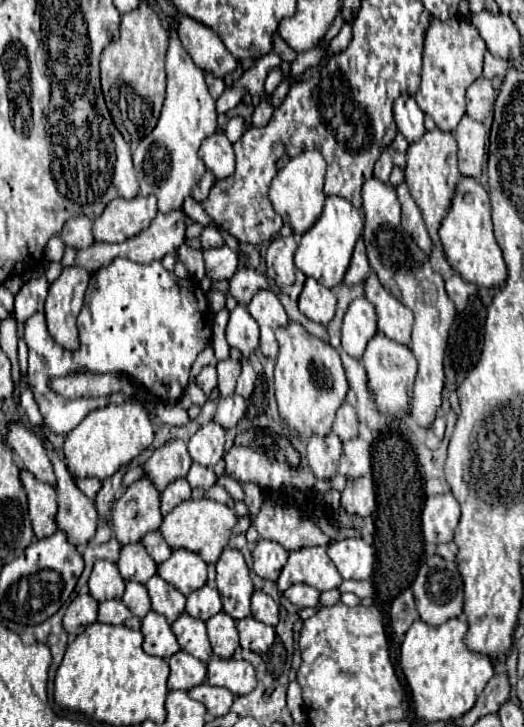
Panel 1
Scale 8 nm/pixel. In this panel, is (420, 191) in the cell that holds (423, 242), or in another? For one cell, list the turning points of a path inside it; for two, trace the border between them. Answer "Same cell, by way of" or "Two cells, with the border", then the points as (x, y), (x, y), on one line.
Two cells, with the border (404, 182), (407, 184), (411, 197), (415, 200), (417, 207), (421, 210), (434, 246)

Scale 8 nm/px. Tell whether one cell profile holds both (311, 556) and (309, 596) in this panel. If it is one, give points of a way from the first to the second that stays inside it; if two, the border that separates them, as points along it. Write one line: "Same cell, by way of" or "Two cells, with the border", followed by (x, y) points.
Two cells, with the border (282, 594), (289, 587), (291, 587), (291, 585), (296, 584), (310, 585), (311, 587), (315, 587), (315, 589), (318, 589), (321, 592)

